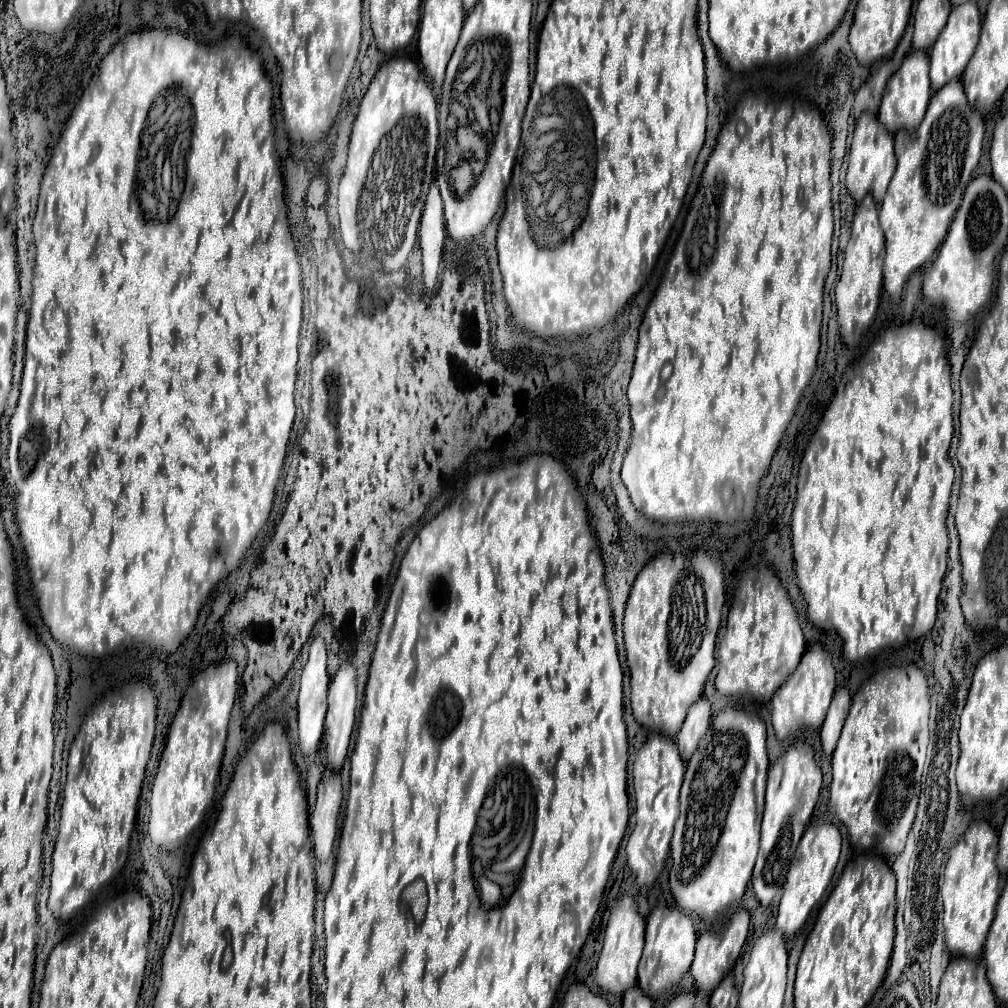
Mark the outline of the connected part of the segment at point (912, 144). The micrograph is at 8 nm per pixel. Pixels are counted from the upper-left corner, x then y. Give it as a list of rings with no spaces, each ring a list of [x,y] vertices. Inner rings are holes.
[[[951,80],[951,84],[945,84],[931,98],[927,116],[915,132],[895,134],[897,170],[879,210],[879,222],[887,242],[883,286],[891,300],[899,302],[905,280],[923,266],[945,240],[971,174],[979,164],[983,134],[983,118],[967,108],[967,98],[963,96],[963,84],[959,80]]]

